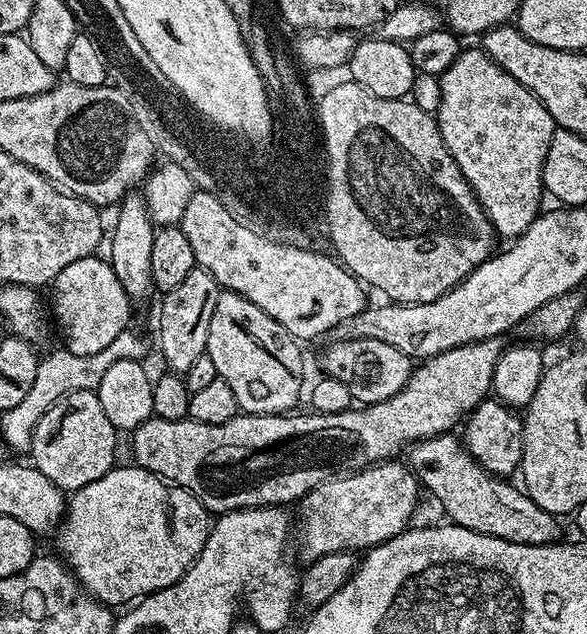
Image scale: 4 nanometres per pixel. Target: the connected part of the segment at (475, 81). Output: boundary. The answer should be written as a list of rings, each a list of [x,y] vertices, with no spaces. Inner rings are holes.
[[[480,47],[462,48],[460,55],[455,59],[455,63],[451,63],[451,67],[447,67],[447,71],[442,73],[441,83],[441,102],[435,114],[437,118],[437,126],[443,135],[443,143],[447,147],[447,151],[455,159],[455,163],[459,167],[459,171],[467,179],[467,183],[473,188],[477,201],[481,204],[485,211],[486,217],[489,218],[490,225],[493,226],[493,232],[498,238],[509,237],[508,239],[516,239],[520,237],[523,231],[527,231],[527,227],[538,216],[539,209],[533,205],[497,205],[497,189],[533,189],[541,185],[541,172],[543,171],[543,159],[547,155],[547,147],[551,143],[551,135],[555,128],[551,115],[547,111],[547,107],[543,107],[543,103],[539,103],[539,99],[531,91],[527,91],[527,87],[523,87],[523,83],[519,83],[519,79],[515,79],[511,75],[507,75],[507,71],[501,65],[496,63],[485,54],[484,49]]]

